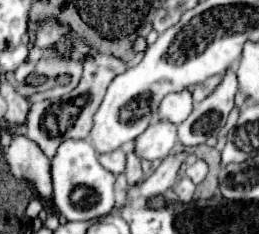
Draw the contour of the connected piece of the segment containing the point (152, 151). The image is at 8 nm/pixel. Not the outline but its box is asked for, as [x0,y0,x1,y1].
[134,121,178,161]

